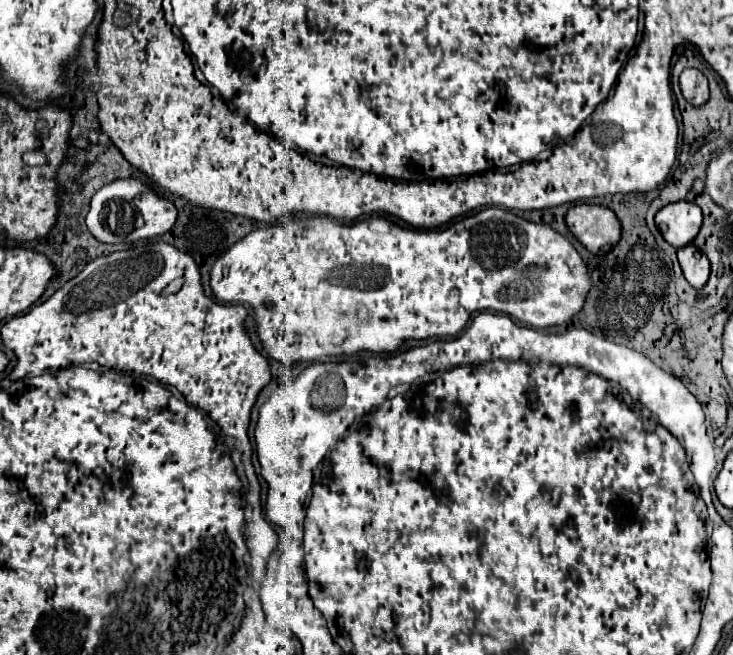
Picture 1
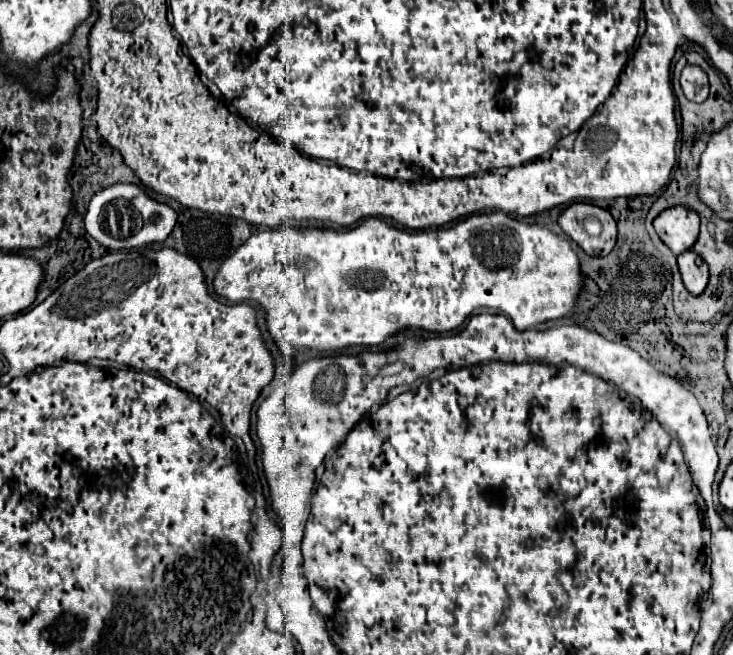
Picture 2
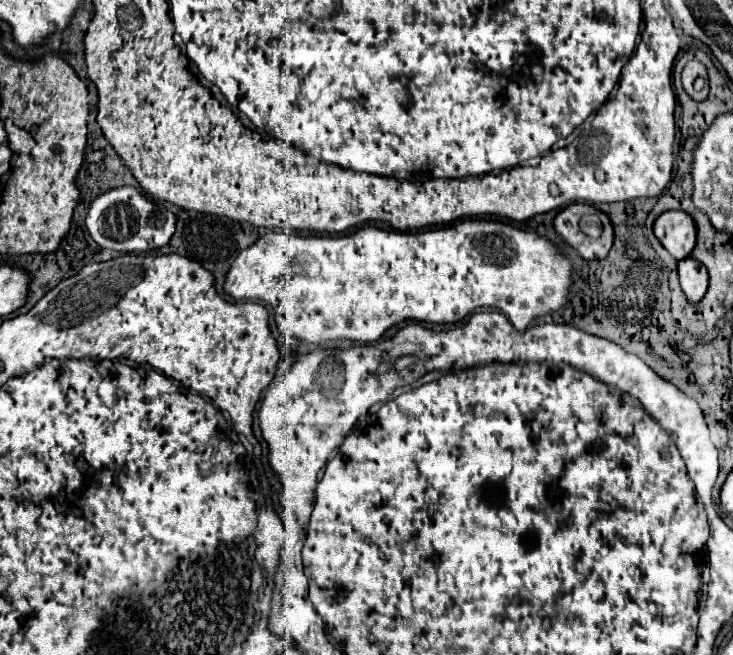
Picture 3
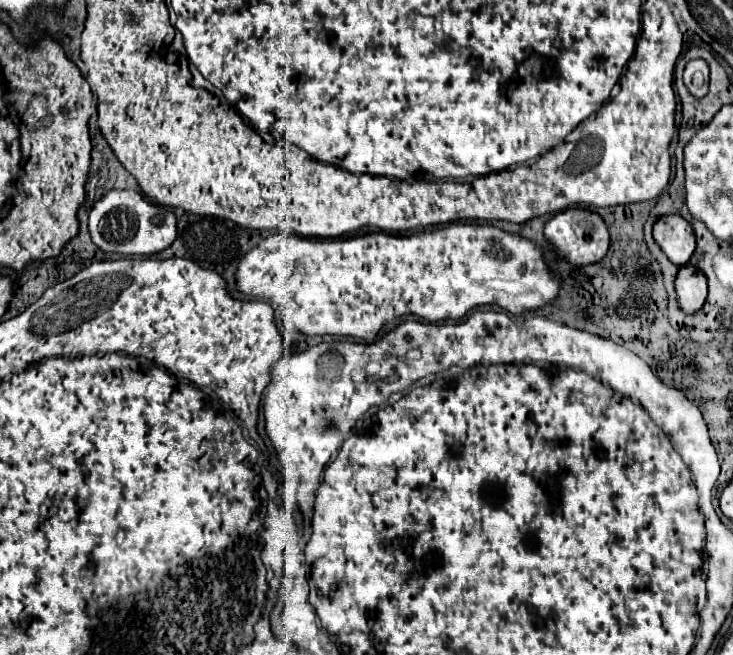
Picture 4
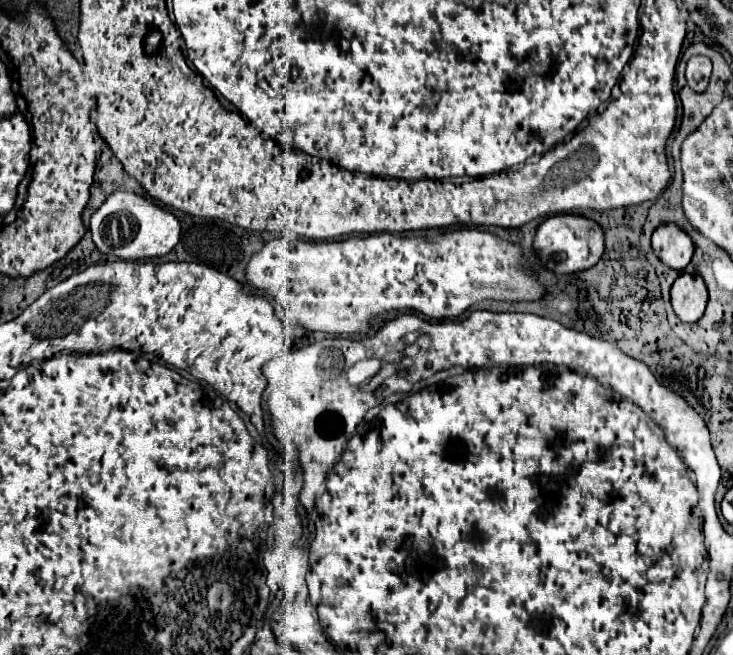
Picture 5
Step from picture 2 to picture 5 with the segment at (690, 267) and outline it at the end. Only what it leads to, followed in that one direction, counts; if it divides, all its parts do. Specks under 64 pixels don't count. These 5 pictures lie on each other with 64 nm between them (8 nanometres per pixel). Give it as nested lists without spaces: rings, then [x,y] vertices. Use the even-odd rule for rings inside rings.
[[[682,272],[680,278],[672,284],[670,304],[684,324],[698,322],[704,316],[708,304],[708,290],[700,276],[692,276]]]

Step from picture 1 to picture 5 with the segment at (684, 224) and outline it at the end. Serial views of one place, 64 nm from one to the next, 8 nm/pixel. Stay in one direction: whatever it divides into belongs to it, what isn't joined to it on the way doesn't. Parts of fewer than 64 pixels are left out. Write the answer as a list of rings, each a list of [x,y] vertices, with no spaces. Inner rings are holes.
[[[664,224],[652,234],[652,250],[662,264],[682,272],[692,260],[694,244],[678,226]]]

